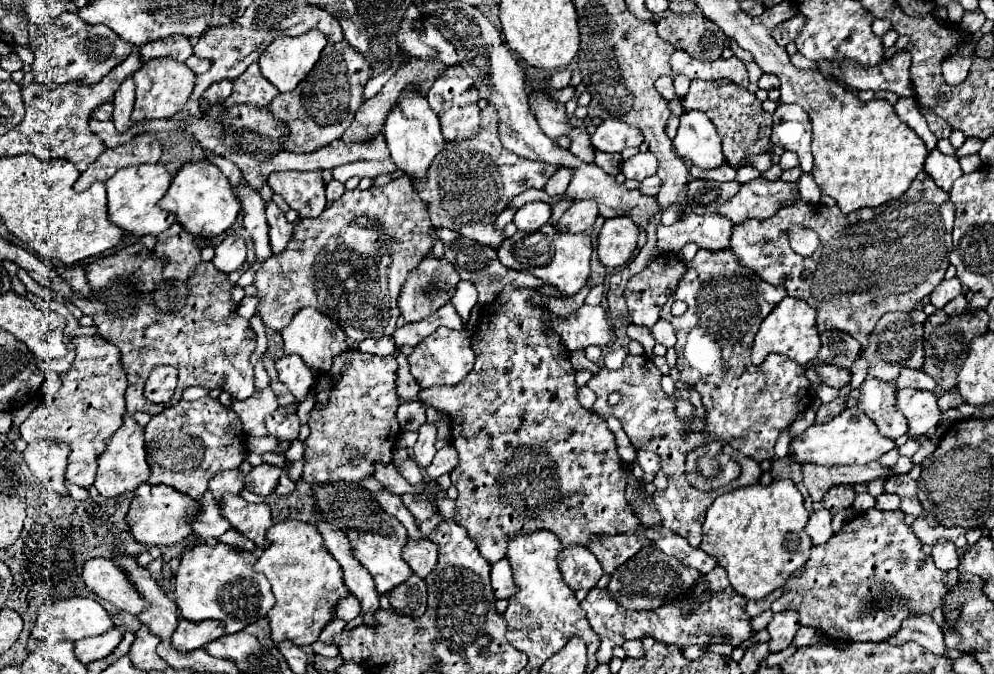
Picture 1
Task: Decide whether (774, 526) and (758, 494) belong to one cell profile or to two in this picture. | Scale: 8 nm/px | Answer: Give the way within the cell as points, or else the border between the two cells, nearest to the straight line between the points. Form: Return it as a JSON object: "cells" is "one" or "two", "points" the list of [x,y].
{"cells":"one","points":[[765,510]]}

